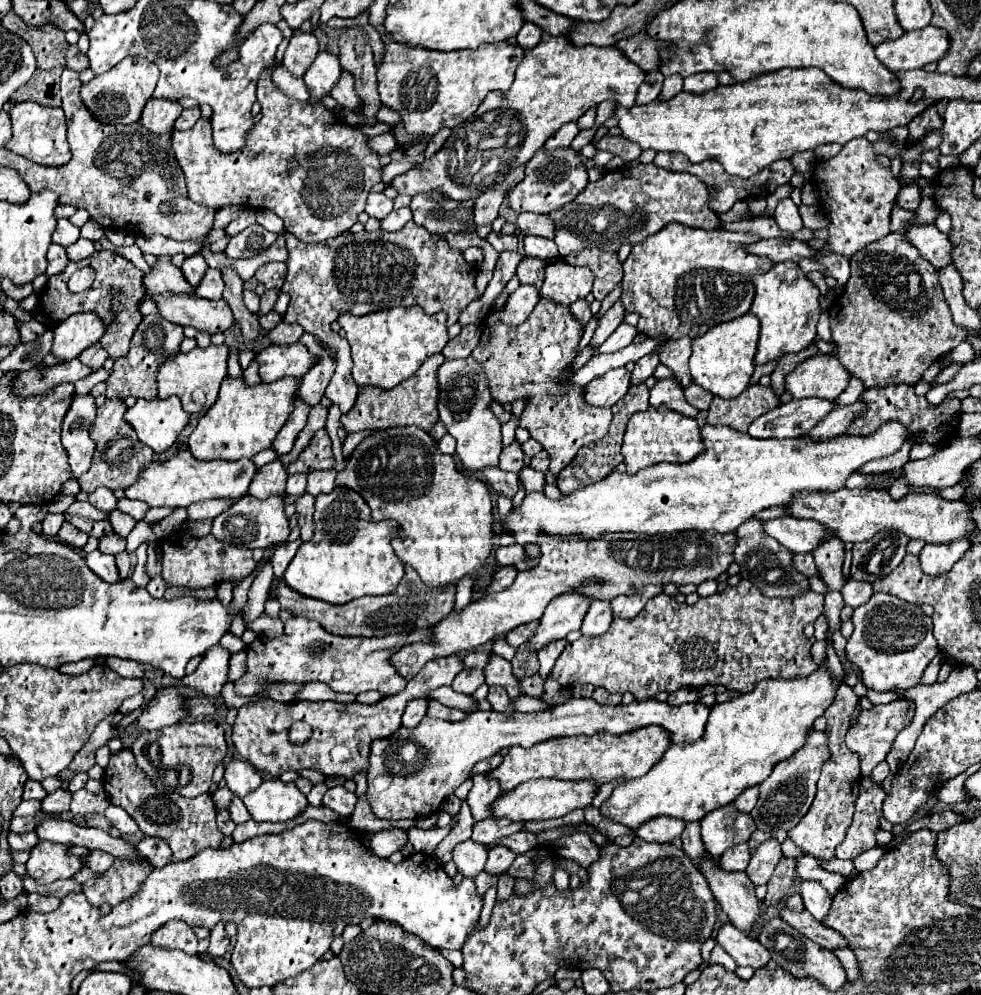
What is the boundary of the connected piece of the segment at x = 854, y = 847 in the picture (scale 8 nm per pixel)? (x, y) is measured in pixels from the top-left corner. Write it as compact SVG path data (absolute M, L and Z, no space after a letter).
M871 776L863 778L861 792L855 802L855 816L843 844L839 844L837 858L855 860L861 852L877 846L875 836L877 836L877 830L881 828L879 820L883 816L881 812L883 800L885 800L883 786L873 782Z

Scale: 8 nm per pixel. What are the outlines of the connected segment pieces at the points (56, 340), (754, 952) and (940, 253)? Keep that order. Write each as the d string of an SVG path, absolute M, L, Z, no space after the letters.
M73 314L53 328L51 354L69 362L77 358L85 348L97 344L103 336L103 324L95 314Z
M725 922L717 932L717 944L729 952L729 956L737 962L737 966L751 966L763 968L771 960L769 950L759 942L749 938L747 934L739 932L731 922Z
M909 224L905 238L919 250L921 258L925 258L935 268L943 268L951 262L953 244L933 224Z

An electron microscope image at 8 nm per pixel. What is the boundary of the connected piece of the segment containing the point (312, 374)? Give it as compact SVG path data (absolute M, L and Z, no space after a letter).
M303 332L301 336L301 342L309 348L309 352L313 356L317 356L317 362L315 366L303 376L303 382L301 382L301 388L299 388L299 396L309 404L309 406L315 406L319 404L319 400L323 398L325 394L325 388L329 384L329 378L335 370L335 360L331 358L331 354L327 352L325 346L321 346L321 340L315 336L315 334L309 334L309 332Z

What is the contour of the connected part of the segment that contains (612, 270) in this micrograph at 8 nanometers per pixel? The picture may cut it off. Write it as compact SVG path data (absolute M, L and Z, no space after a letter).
M585 248L583 252L575 252L567 256L565 262L585 264L595 274L591 294L597 300L605 298L623 280L623 266L615 252L603 252L599 248Z

